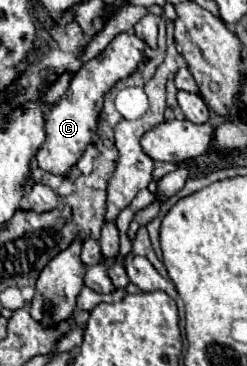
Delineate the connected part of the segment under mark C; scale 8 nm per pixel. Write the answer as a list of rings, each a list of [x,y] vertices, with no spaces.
[[[124,32],[116,36],[108,48],[94,60],[86,62],[70,80],[70,86],[66,94],[60,98],[58,104],[52,106],[48,118],[46,118],[46,140],[38,150],[38,166],[50,174],[60,174],[66,176],[70,168],[78,162],[78,158],[84,154],[86,146],[94,142],[96,138],[96,128],[98,128],[98,114],[102,112],[102,102],[106,92],[112,90],[112,86],[118,80],[128,78],[138,64],[144,60],[144,48],[146,44],[134,34],[134,32]]]

